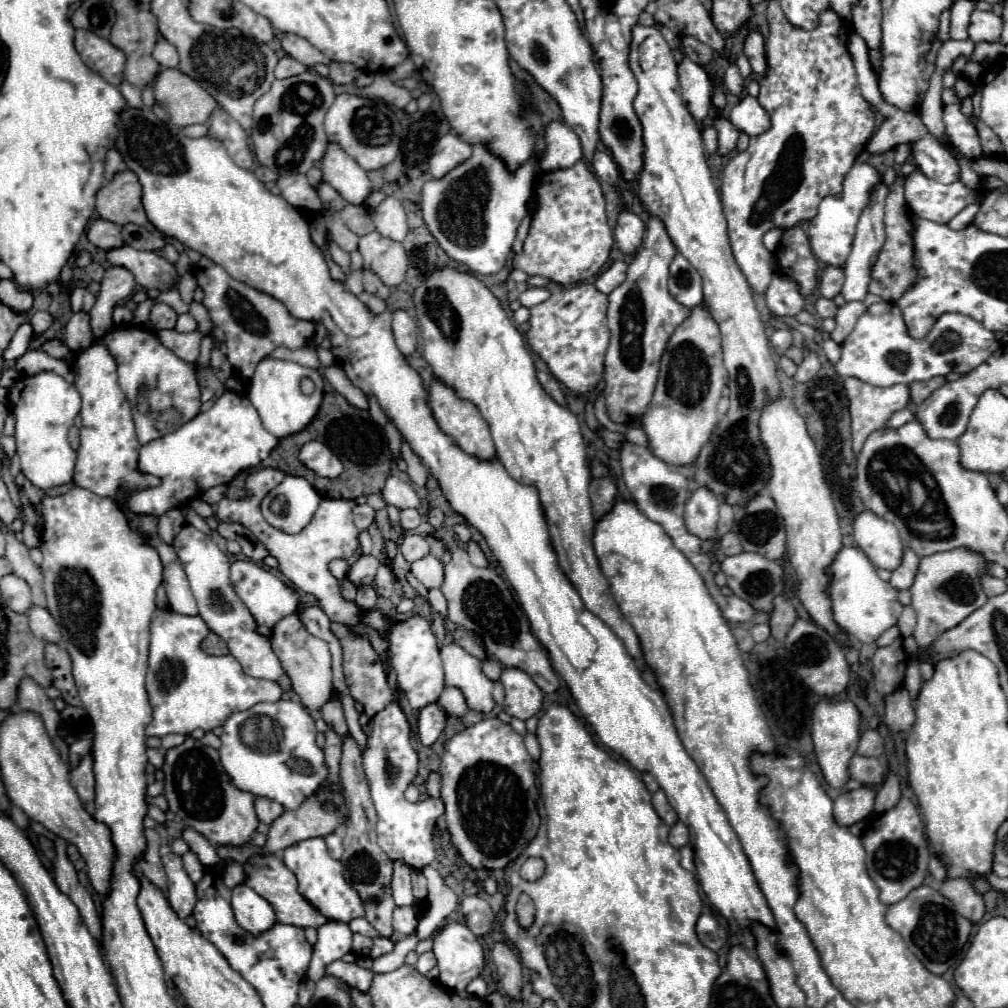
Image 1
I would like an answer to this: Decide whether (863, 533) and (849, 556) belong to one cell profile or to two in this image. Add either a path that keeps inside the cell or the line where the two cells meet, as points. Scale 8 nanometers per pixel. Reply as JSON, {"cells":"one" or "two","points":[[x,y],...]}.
{"cells":"two","points":[[854,544],[857,545],[866,554],[866,557],[870,559],[870,561],[877,567],[877,570],[880,572]]}

